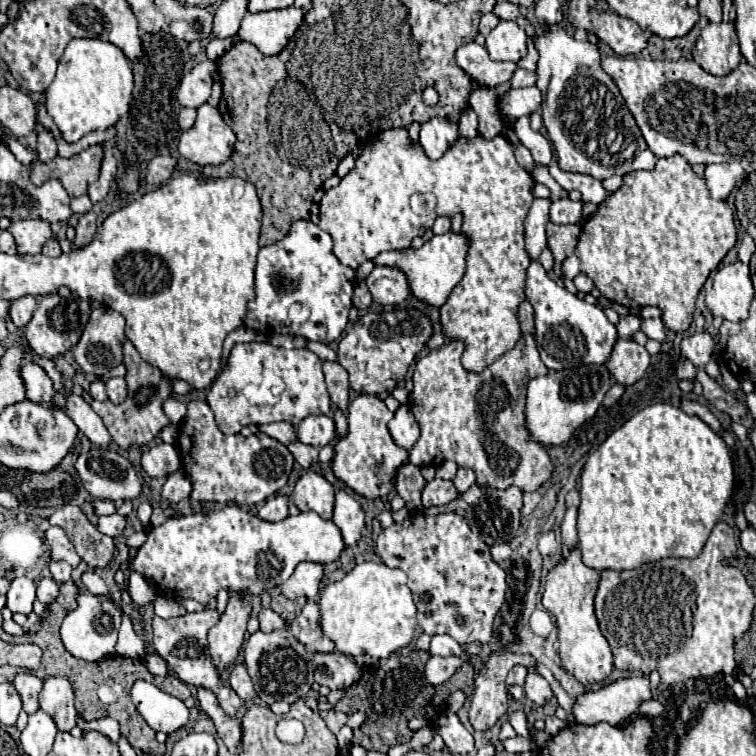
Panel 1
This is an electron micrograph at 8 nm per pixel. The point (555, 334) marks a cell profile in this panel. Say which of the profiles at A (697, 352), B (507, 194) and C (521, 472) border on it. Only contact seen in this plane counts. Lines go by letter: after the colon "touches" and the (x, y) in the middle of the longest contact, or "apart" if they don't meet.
A: apart
B: touches (525, 279)
C: touches (539, 353)

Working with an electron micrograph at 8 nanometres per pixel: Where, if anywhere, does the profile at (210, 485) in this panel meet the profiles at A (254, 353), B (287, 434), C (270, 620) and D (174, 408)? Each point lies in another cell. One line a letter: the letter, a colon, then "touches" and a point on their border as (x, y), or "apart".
A: touches (215, 419)
B: touches (272, 438)
C: apart
D: touches (186, 413)

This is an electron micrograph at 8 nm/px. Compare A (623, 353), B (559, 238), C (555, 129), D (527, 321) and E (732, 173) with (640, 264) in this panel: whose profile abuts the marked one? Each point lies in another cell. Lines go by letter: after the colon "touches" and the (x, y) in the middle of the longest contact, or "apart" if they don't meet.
A: apart
B: touches (577, 237)
C: touches (643, 170)
D: apart
E: touches (709, 191)

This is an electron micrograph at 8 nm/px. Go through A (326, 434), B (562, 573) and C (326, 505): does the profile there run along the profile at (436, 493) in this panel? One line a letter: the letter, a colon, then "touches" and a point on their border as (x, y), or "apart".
A: apart
B: apart
C: apart

